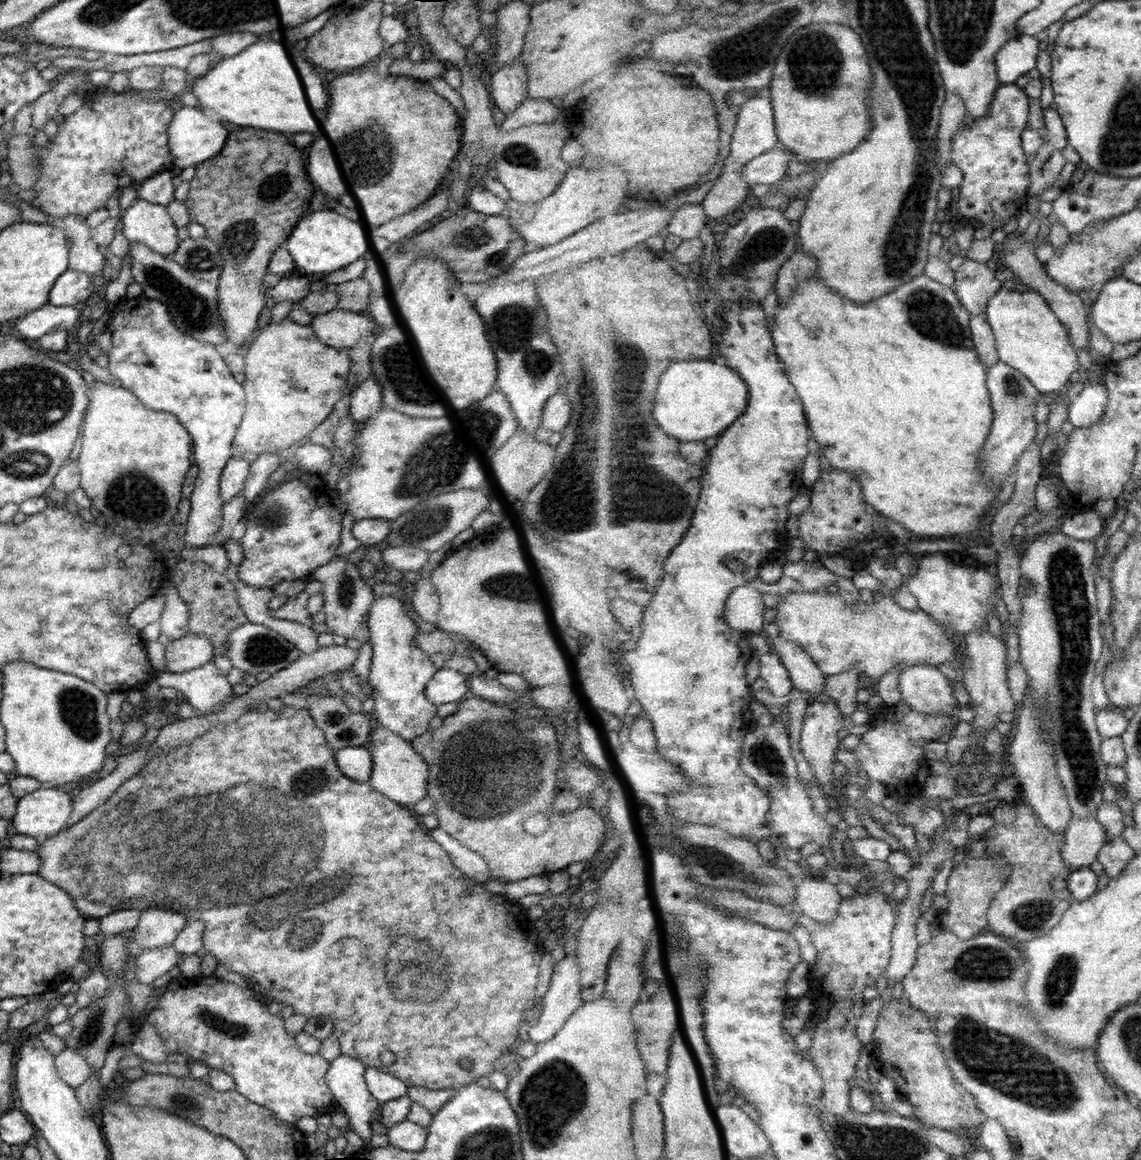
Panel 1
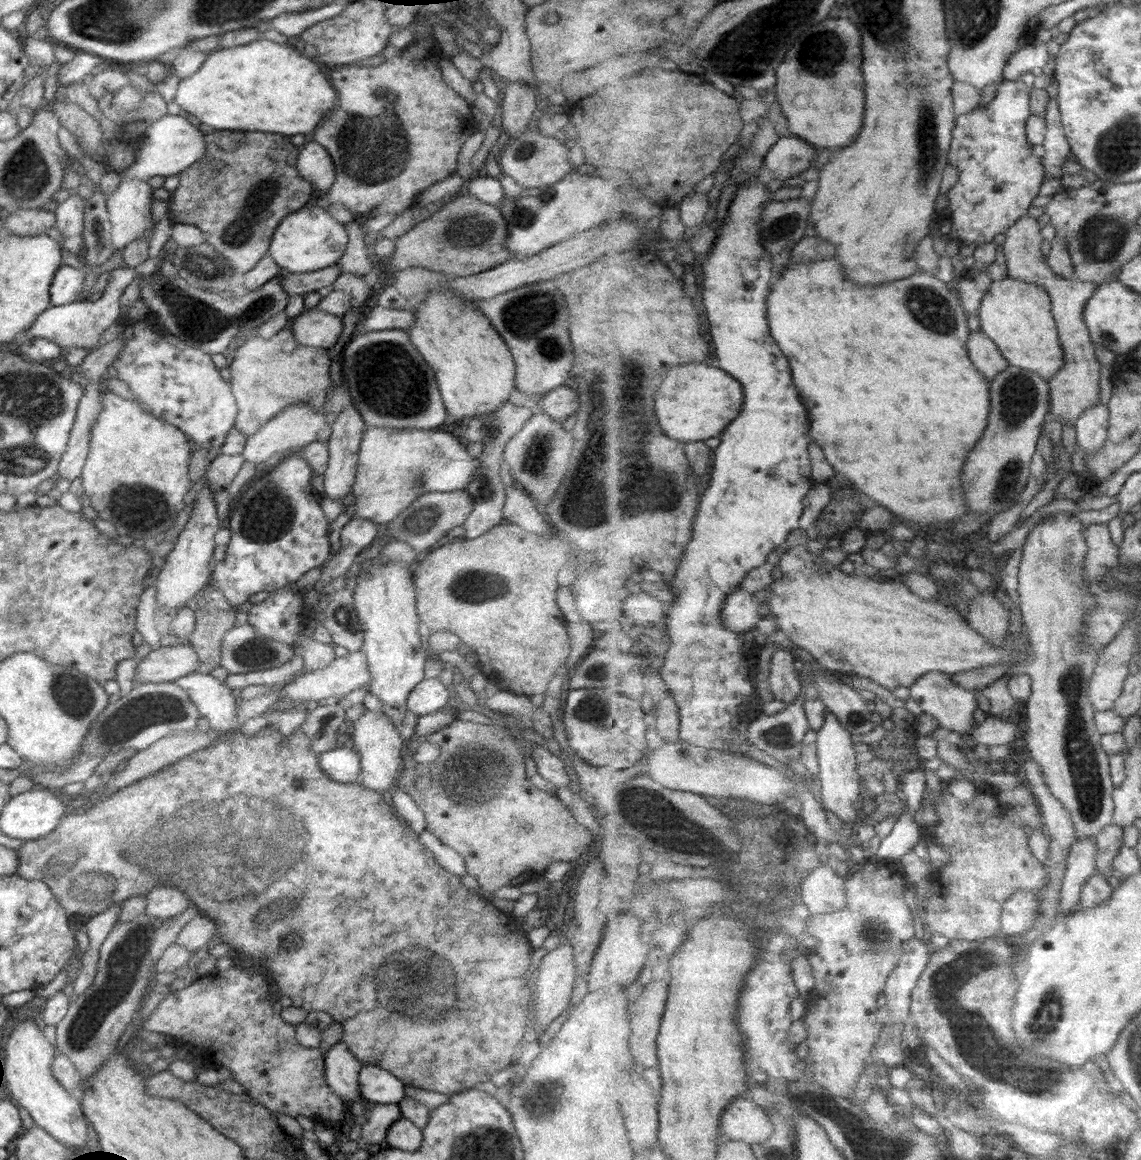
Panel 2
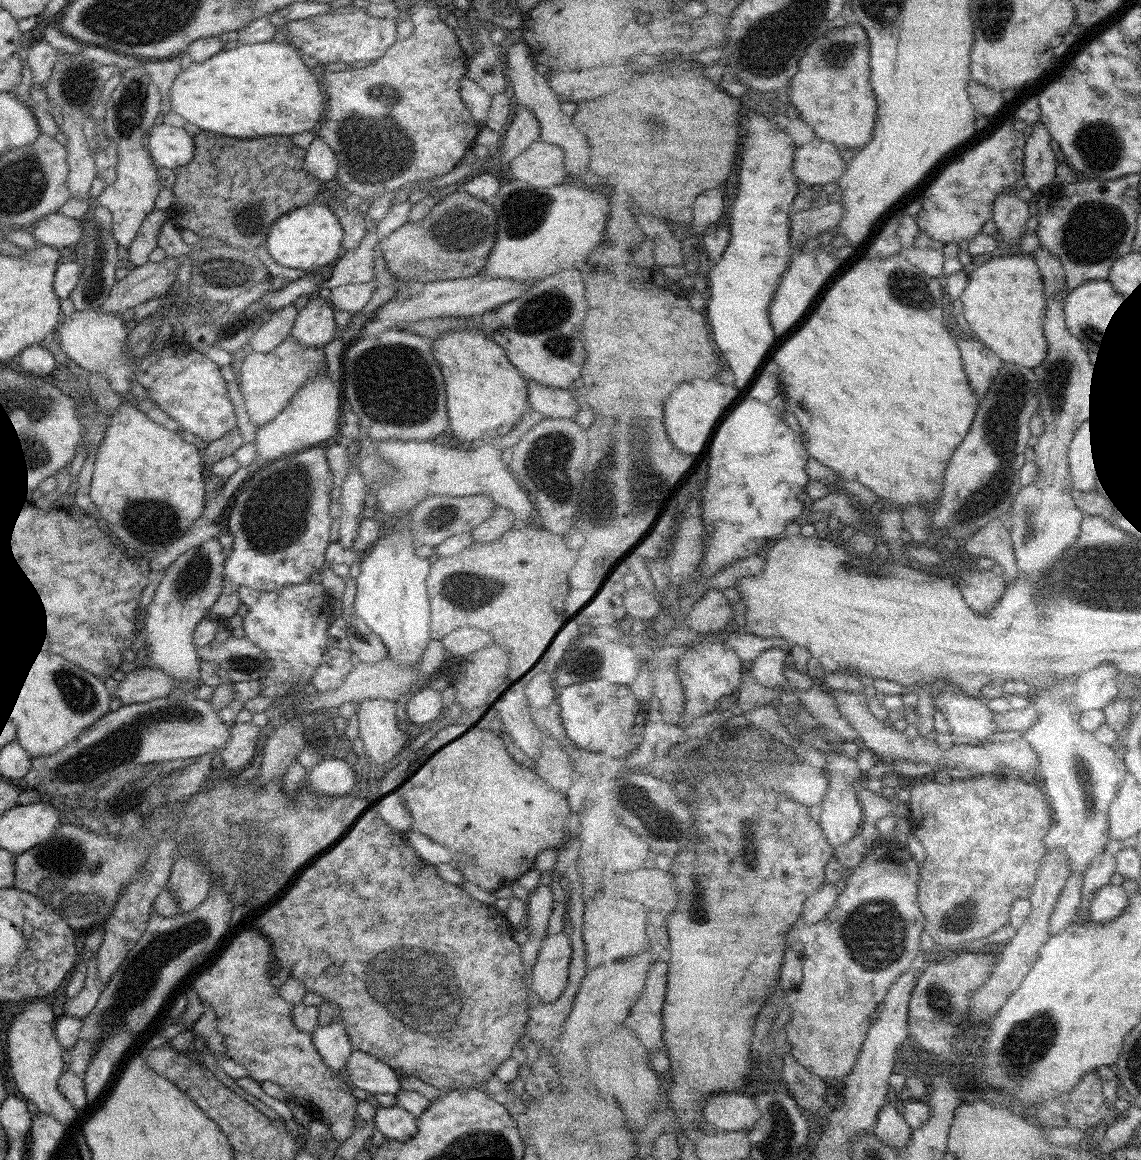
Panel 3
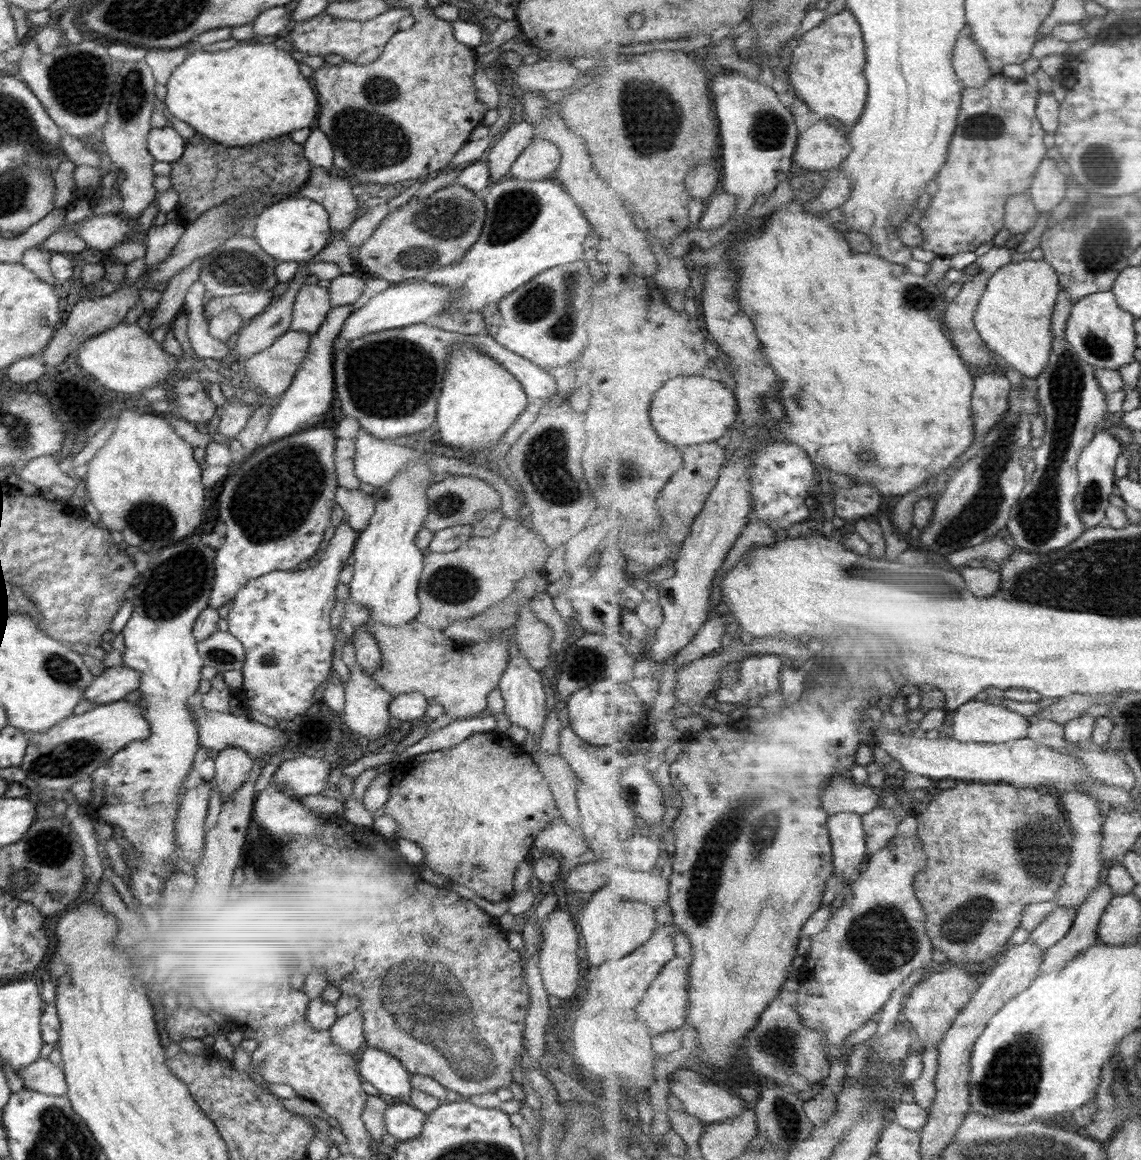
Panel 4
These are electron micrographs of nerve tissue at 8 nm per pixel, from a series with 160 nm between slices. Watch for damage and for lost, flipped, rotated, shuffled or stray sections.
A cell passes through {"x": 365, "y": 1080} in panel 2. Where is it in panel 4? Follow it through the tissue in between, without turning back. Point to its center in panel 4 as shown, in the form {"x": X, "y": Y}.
{"x": 386, "y": 1074}

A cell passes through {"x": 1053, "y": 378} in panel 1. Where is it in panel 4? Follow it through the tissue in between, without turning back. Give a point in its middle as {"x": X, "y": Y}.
{"x": 1016, "y": 318}

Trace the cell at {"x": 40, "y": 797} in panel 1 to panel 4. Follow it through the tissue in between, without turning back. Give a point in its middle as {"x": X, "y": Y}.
{"x": 0, "y": 824}

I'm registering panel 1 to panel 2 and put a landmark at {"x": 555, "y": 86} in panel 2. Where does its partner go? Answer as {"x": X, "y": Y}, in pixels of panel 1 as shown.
{"x": 549, "y": 88}

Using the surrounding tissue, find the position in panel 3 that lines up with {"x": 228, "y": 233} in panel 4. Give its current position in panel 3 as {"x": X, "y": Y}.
{"x": 231, "y": 236}

